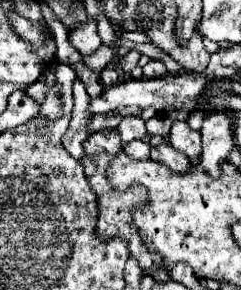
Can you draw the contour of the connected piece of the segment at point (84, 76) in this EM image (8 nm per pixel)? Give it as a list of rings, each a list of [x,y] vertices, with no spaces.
[[[78,59],[78,61],[74,61],[74,71],[76,71],[76,75],[78,75],[78,79],[86,85],[86,91],[90,93],[90,97],[94,99],[94,97],[100,97],[102,93],[104,93],[104,85],[100,83],[100,77],[98,77],[98,73],[92,73],[90,69],[86,69],[84,65],[78,65],[82,59]]]

